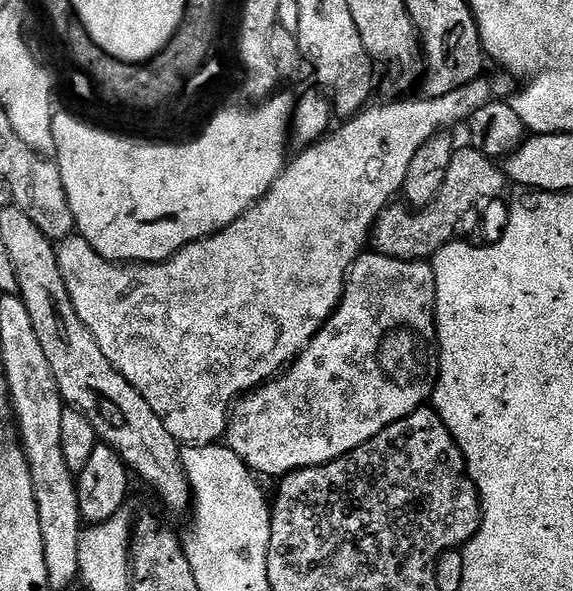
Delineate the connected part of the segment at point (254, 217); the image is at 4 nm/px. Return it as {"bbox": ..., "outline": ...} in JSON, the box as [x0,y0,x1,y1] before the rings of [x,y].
{"bbox":[56,78,491,446],"outline":[[[485,78],[472,80],[467,86],[459,86],[459,90],[451,90],[451,94],[443,94],[439,98],[420,98],[421,100],[401,100],[398,104],[381,104],[378,108],[366,107],[356,116],[346,119],[345,124],[334,127],[332,131],[321,137],[310,148],[298,151],[297,157],[288,161],[287,167],[279,179],[267,190],[267,194],[258,204],[246,210],[242,216],[235,218],[231,226],[227,226],[214,236],[207,236],[204,240],[197,240],[183,250],[179,250],[169,260],[158,264],[119,264],[101,259],[87,241],[76,234],[68,236],[56,245],[59,274],[63,274],[63,286],[67,286],[67,294],[75,306],[75,314],[91,330],[95,342],[99,342],[99,350],[107,354],[107,362],[147,398],[147,406],[159,414],[163,426],[167,426],[167,434],[171,434],[177,443],[182,446],[196,446],[198,444],[215,444],[224,437],[225,429],[229,427],[229,414],[234,403],[241,399],[246,392],[260,388],[267,380],[274,379],[285,371],[296,360],[297,355],[306,348],[315,338],[315,334],[325,325],[329,316],[337,308],[341,296],[345,293],[345,279],[349,276],[349,269],[357,261],[358,256],[366,251],[371,240],[374,224],[381,216],[381,211],[388,208],[391,201],[400,193],[403,182],[407,178],[407,166],[411,166],[411,158],[415,158],[415,150],[423,146],[439,132],[452,129],[452,124],[467,122],[479,110],[479,106],[488,104],[491,99],[489,84]]]}

